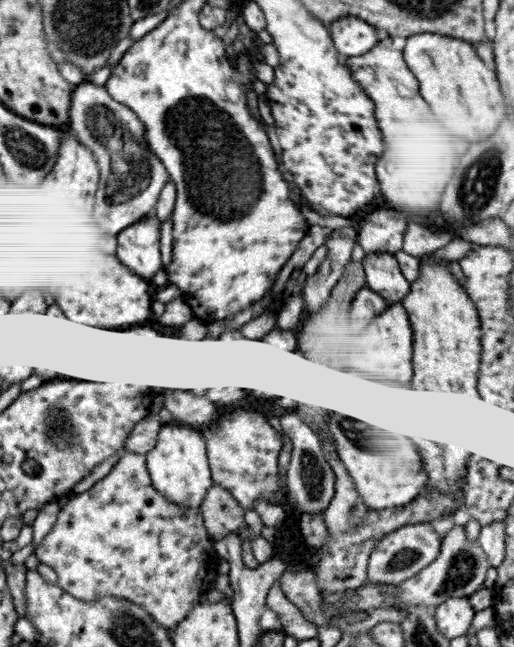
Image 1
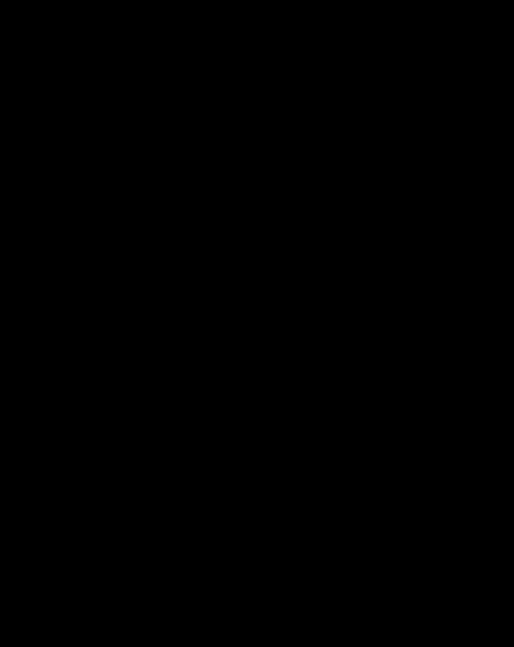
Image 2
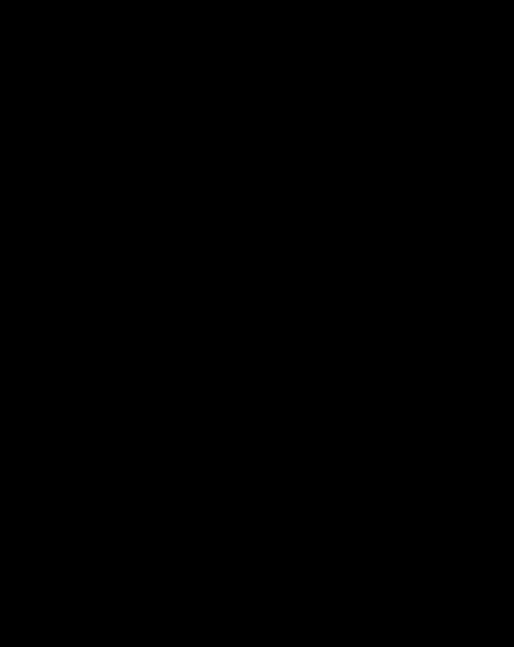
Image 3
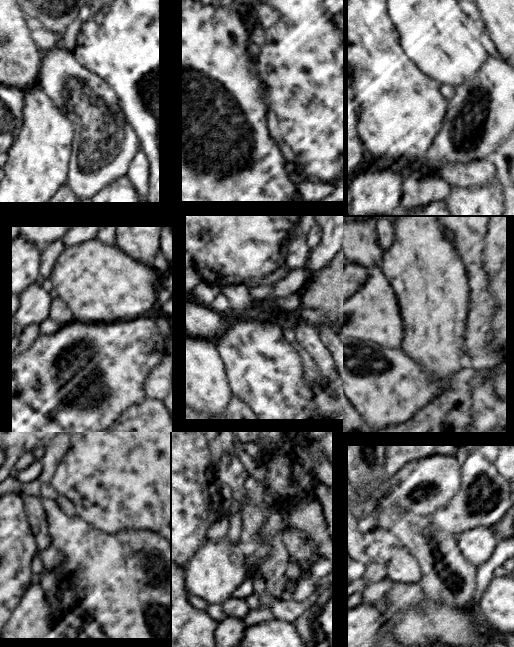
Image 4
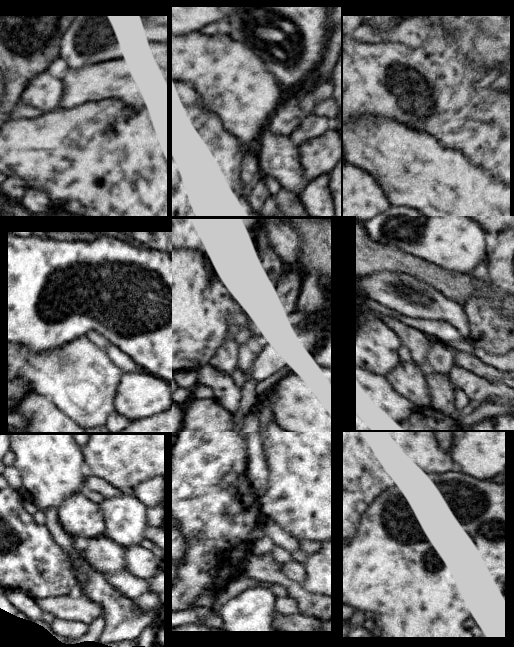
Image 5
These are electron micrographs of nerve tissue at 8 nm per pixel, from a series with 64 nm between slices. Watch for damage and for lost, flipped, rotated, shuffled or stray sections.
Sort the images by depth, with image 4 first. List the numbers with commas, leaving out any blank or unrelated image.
4, 1, 5

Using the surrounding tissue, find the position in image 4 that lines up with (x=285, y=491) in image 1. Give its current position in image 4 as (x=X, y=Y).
(x=306, y=409)

